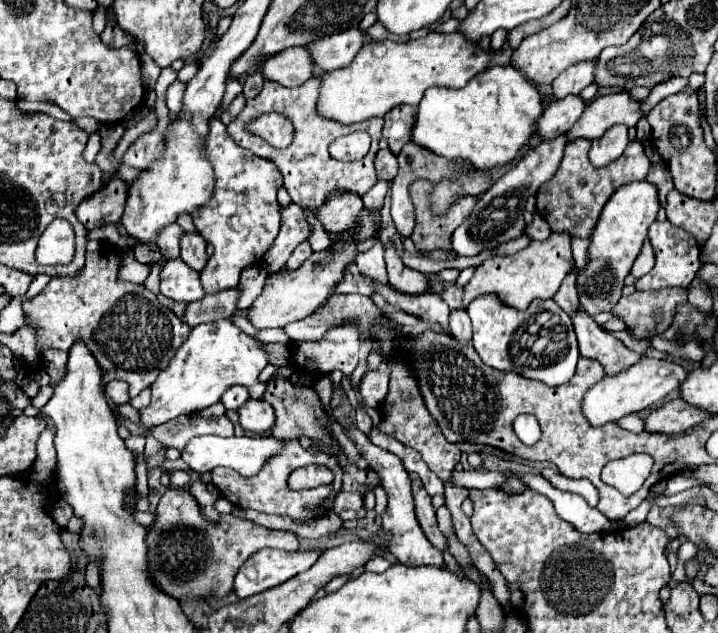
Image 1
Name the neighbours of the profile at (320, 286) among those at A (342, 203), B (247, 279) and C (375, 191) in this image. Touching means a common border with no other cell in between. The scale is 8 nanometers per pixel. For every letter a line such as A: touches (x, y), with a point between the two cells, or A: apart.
A: touches (353, 220)
B: touches (260, 292)
C: touches (370, 209)

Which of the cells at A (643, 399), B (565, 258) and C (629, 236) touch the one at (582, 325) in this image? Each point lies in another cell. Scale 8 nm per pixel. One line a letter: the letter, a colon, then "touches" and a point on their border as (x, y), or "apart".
A: touches (626, 369)
B: apart
C: touches (586, 312)

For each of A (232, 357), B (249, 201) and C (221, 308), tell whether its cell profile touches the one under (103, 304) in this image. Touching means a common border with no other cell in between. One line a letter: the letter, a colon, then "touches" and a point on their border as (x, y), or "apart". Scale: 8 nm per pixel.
A: touches (172, 358)
B: apart
C: touches (187, 323)

